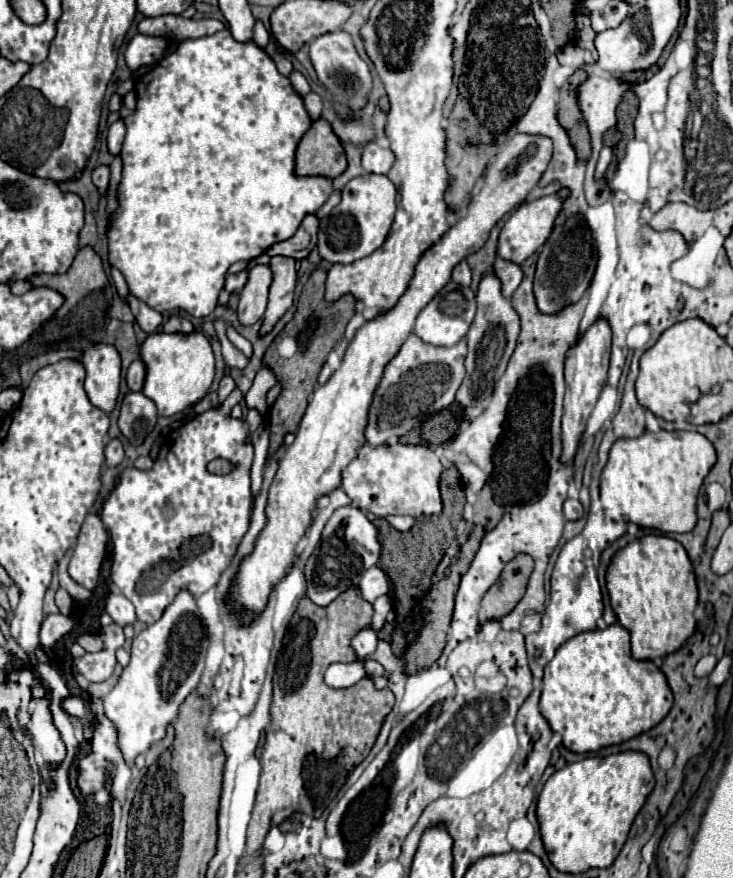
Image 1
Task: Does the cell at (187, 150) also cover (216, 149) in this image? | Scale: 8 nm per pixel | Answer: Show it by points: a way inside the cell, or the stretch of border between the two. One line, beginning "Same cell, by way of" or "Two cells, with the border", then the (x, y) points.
Same cell, by way of (185, 126), (206, 128)

